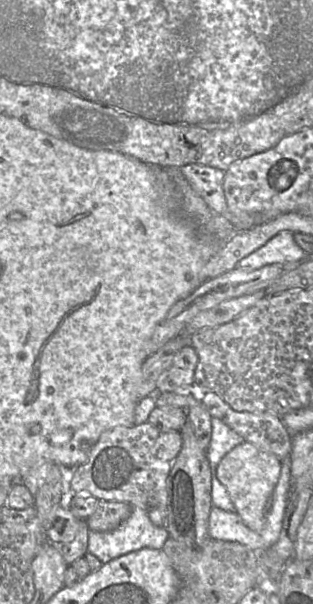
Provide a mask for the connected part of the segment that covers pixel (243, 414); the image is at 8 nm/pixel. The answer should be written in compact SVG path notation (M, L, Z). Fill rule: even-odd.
M199 391L200 401L211 417L218 418L242 436L245 442L250 442L257 448L274 454L280 460L287 458L292 448L292 437L283 425L280 417L272 412L236 411L223 398L212 391Z

